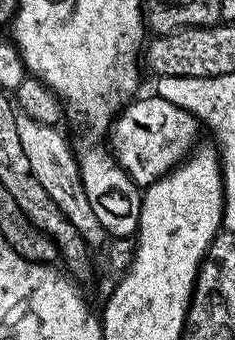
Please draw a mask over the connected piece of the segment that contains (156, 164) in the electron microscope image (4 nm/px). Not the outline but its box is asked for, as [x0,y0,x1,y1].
[109,93,201,187]

